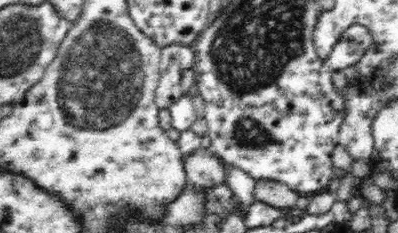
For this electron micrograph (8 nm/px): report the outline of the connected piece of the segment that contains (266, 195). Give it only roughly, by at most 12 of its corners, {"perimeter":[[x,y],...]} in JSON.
{"perimeter":[[257,179],[253,200],[284,211],[299,197],[285,183]]}

